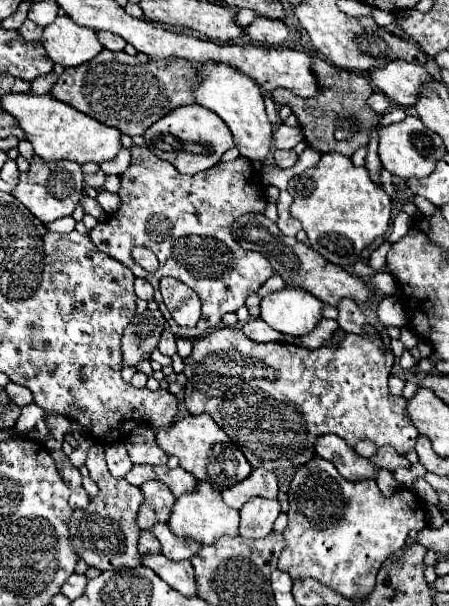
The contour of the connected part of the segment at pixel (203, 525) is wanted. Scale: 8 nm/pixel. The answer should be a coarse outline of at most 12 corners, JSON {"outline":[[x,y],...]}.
{"outline":[[207,481],[175,497],[167,525],[213,543],[237,535],[239,511]]}

